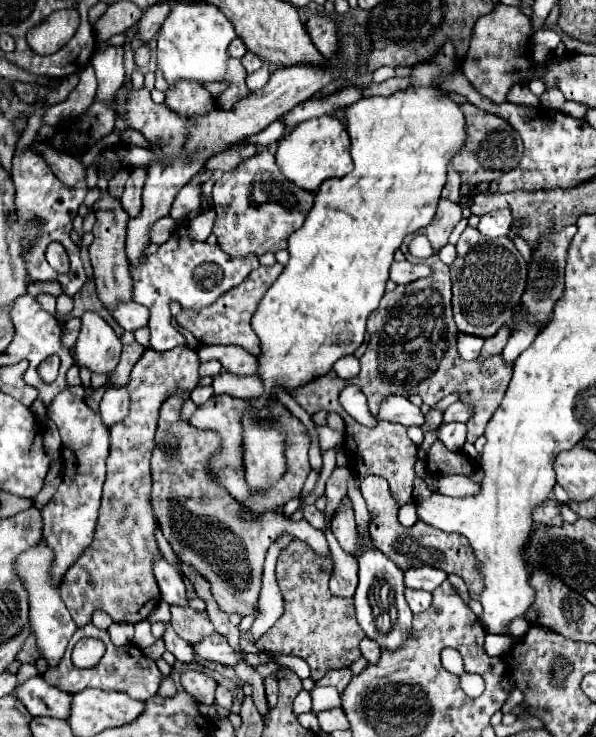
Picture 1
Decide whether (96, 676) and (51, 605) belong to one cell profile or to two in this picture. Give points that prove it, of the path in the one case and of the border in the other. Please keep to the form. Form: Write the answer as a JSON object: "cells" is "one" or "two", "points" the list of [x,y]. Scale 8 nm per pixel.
{"cells":"two","points":[[49,665],[58,664],[64,657],[66,648],[72,636],[78,631],[78,628]]}

